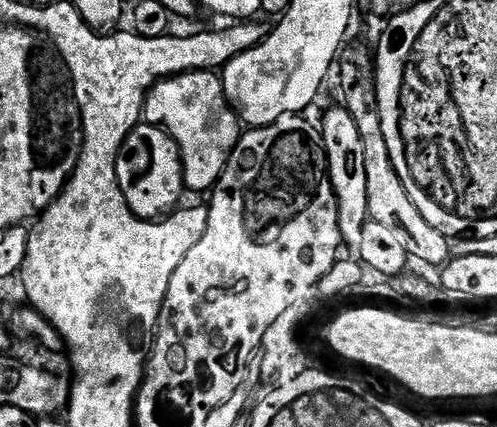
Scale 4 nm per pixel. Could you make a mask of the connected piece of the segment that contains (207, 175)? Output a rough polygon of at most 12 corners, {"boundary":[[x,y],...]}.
{"boundary":[[218,72],[147,93],[179,144],[188,190],[214,190],[241,136]]}

